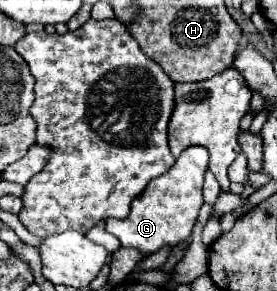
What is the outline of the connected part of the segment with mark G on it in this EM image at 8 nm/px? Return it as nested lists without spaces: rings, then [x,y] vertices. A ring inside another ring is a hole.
[[[189,146],[181,152],[177,162],[171,166],[169,172],[157,176],[147,184],[147,188],[133,200],[131,212],[127,218],[107,218],[105,226],[107,232],[113,234],[121,246],[135,248],[141,254],[153,254],[161,248],[179,246],[185,238],[189,238],[193,222],[199,214],[203,204],[203,176],[207,172],[209,152],[203,146]]]

